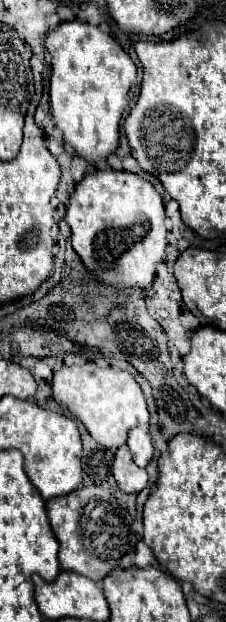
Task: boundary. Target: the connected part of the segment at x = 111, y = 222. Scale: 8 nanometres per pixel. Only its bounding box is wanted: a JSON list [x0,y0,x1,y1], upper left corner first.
[65,171,167,289]

